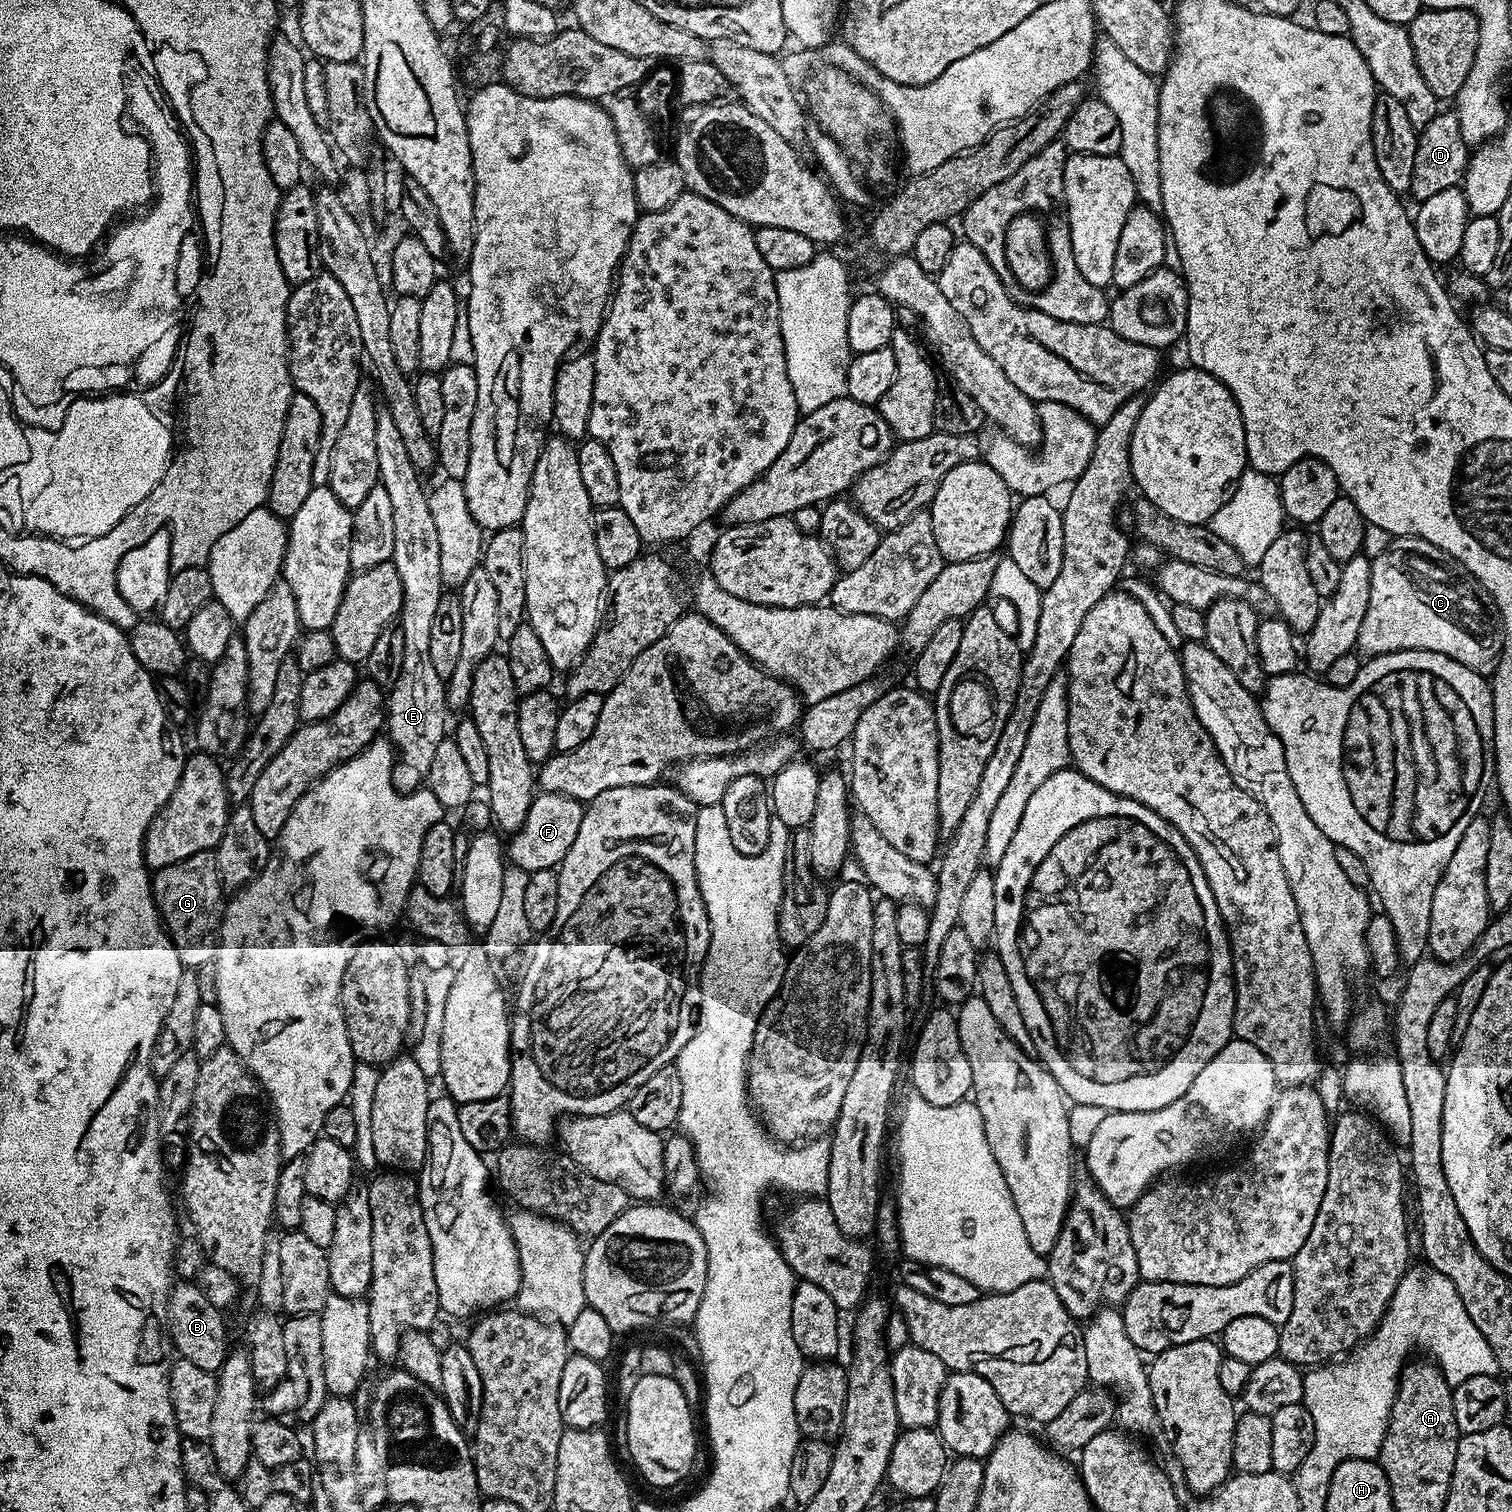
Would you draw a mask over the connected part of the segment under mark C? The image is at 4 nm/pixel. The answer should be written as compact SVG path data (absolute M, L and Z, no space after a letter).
M1398 536L1382 550L1382 554L1371 557L1370 602L1366 606L1366 616L1362 618L1362 628L1358 630L1356 648L1365 657L1384 656L1388 652L1406 650L1426 650L1446 654L1454 662L1462 662L1485 678L1491 677L1500 661L1500 651L1504 649L1504 626L1500 611L1496 609L1494 598L1485 590L1478 578L1466 570L1450 554L1438 550L1430 542L1417 536Z

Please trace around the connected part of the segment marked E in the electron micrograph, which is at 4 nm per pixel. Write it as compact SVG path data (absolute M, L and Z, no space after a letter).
M387 410L377 411L374 446L378 446L379 483L384 485L386 495L390 497L390 506L394 509L394 554L391 562L402 578L404 595L398 617L398 627L402 630L402 674L398 674L398 682L386 696L386 732L392 735L390 743L398 753L398 759L392 766L392 781L398 792L407 794L417 791L427 781L434 750L438 750L438 742L446 738L444 719L450 715L446 681L435 672L430 659L430 629L434 622L434 609L438 607L446 587L439 576L438 535L433 515L430 514L429 493L420 485L421 473L416 471L414 462L410 462L410 454L402 442L400 431L395 428L394 418L390 418Z

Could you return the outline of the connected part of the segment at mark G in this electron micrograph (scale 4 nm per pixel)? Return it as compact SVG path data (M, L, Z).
M212 852L194 854L182 862L174 862L174 866L162 866L151 873L152 897L156 908L160 911L160 919L164 925L174 950L178 950L178 958L185 969L195 970L204 964L215 961L218 947L218 933L220 922L224 918L226 907L226 889L220 878L220 871L216 865L216 858Z

